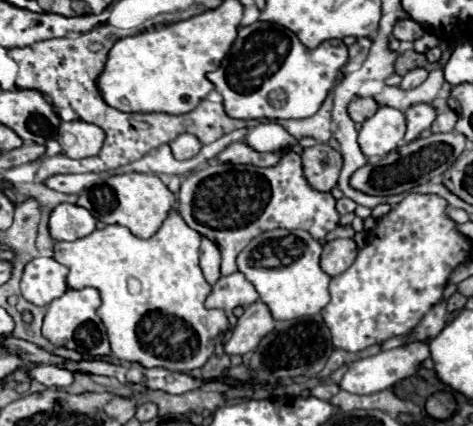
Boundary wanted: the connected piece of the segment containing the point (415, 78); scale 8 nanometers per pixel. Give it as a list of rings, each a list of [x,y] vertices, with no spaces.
[[[416,67],[416,69],[408,71],[408,73],[402,77],[400,87],[402,87],[402,89],[412,89],[412,87],[418,87],[420,83],[424,83],[424,81],[426,81],[426,77],[428,77],[428,71],[426,71],[426,69],[422,69],[422,67]]]

